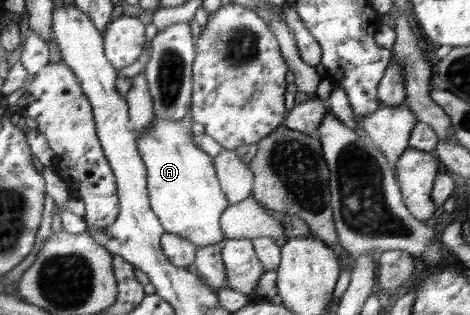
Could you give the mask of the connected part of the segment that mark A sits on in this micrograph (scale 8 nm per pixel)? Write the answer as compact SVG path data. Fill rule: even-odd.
M190 110L179 121L156 117L147 135L138 137L137 134L136 146L146 167L150 207L164 231L206 248L222 244L227 239L222 217L230 201L227 193L220 190L213 157L195 143L192 130Z

